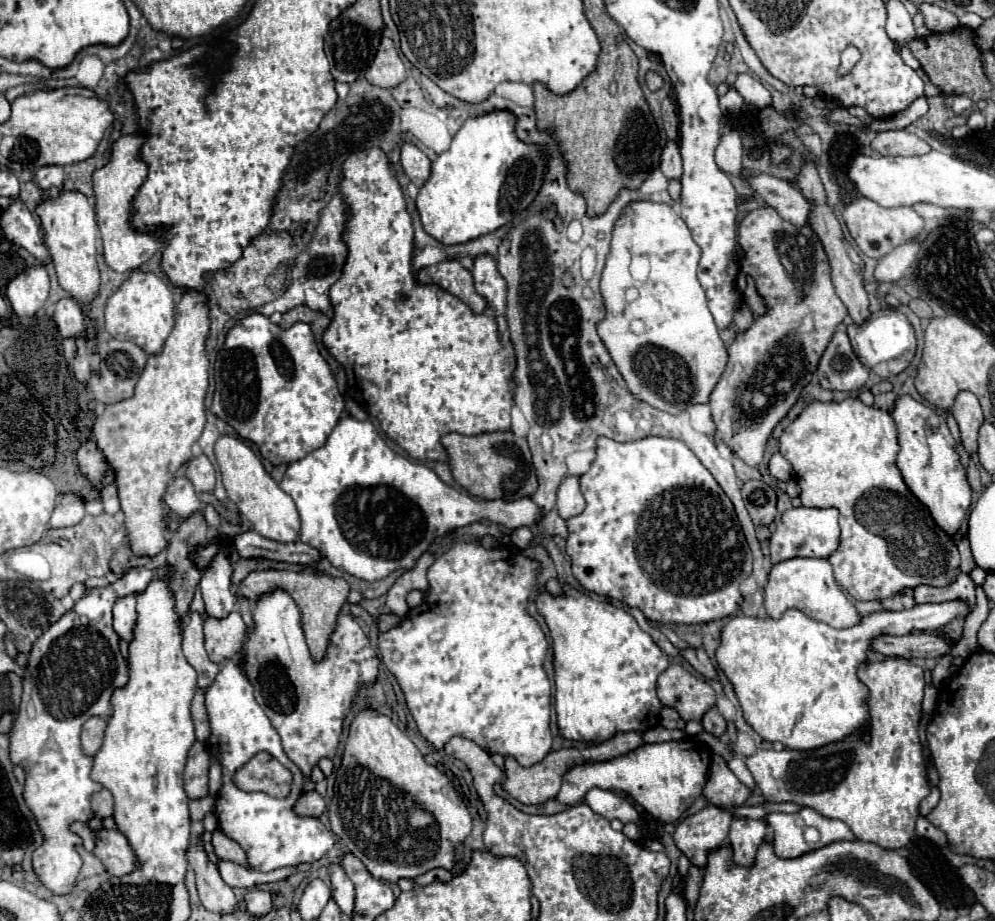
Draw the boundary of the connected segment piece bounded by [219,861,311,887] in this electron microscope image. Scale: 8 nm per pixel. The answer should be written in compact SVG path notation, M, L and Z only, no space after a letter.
M219 861L219 873L229 887L255 887L255 885L263 885L263 883L275 883L275 881L287 879L299 871L309 871L309 869L311 869L309 863L301 863L295 867L281 867L271 873L261 873L257 869L243 867L233 861Z

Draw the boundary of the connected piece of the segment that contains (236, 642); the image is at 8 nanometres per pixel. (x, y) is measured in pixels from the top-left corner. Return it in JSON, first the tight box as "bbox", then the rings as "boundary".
{"bbox":[205,611,245,663],"boundary":[[[231,611],[223,619],[205,617],[205,649],[215,663],[241,651],[241,635],[245,635],[245,623],[237,611]]]}

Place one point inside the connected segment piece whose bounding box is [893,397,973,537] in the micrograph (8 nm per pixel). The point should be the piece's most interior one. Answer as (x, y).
(928, 459)

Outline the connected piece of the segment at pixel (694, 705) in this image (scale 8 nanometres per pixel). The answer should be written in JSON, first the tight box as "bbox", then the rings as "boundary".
{"bbox":[657,665,717,721],"boundary":[[[669,665],[669,669],[661,673],[657,693],[661,703],[677,709],[685,721],[701,721],[717,701],[713,687],[687,673],[681,665]]]}

